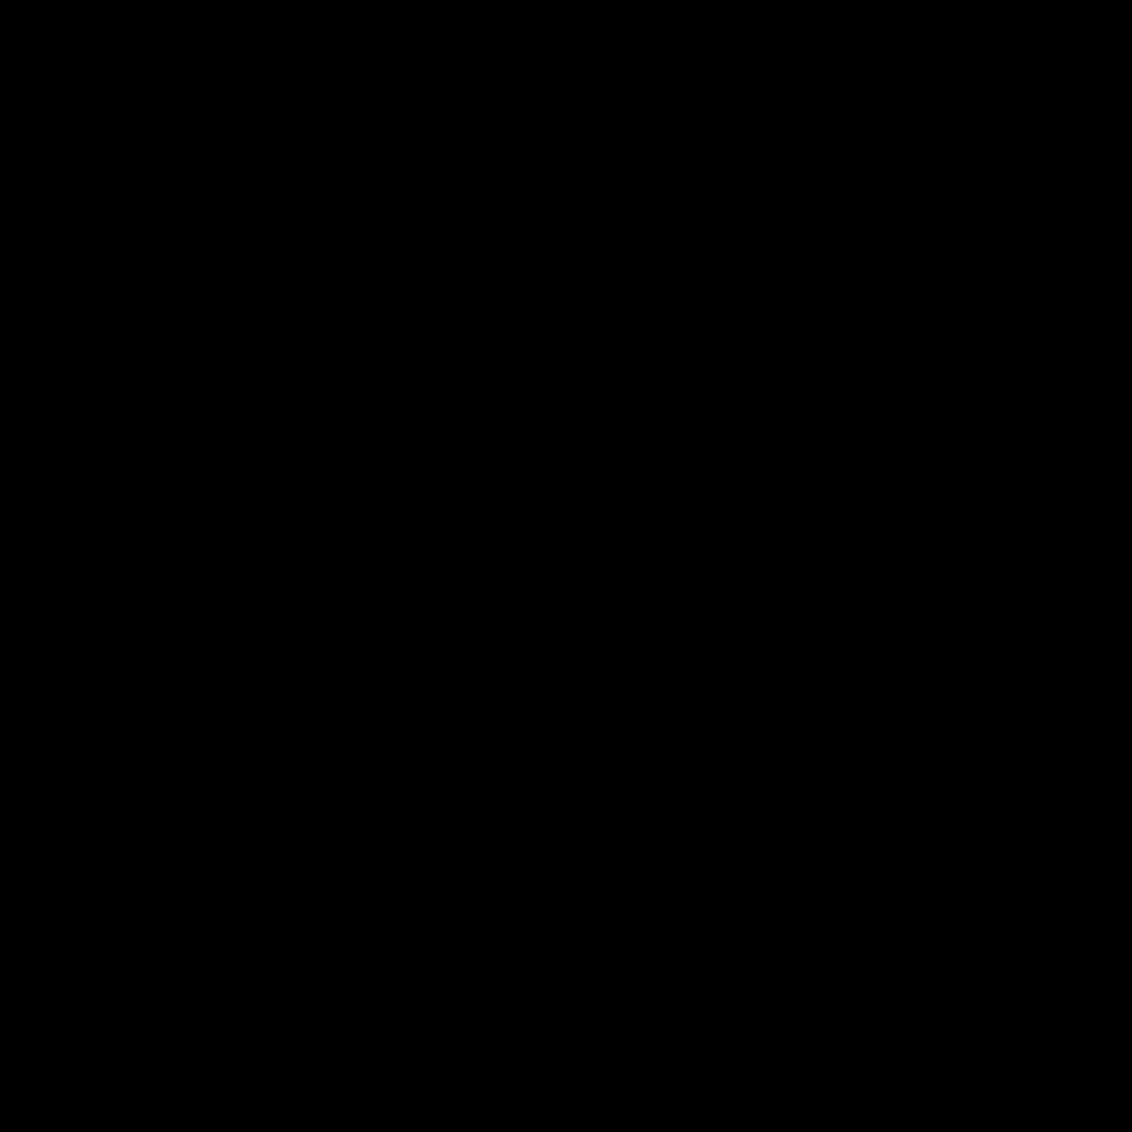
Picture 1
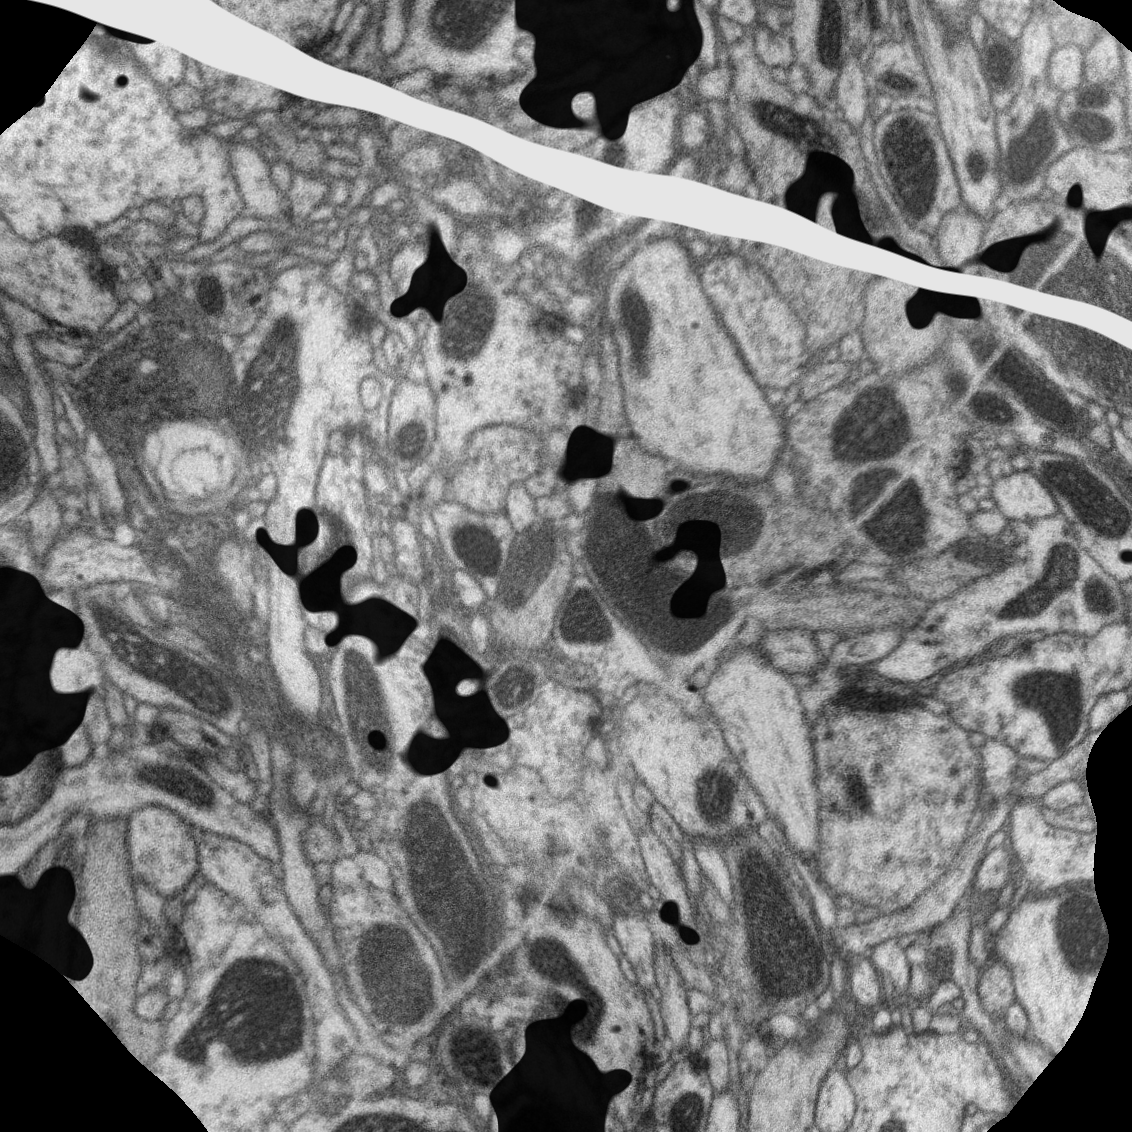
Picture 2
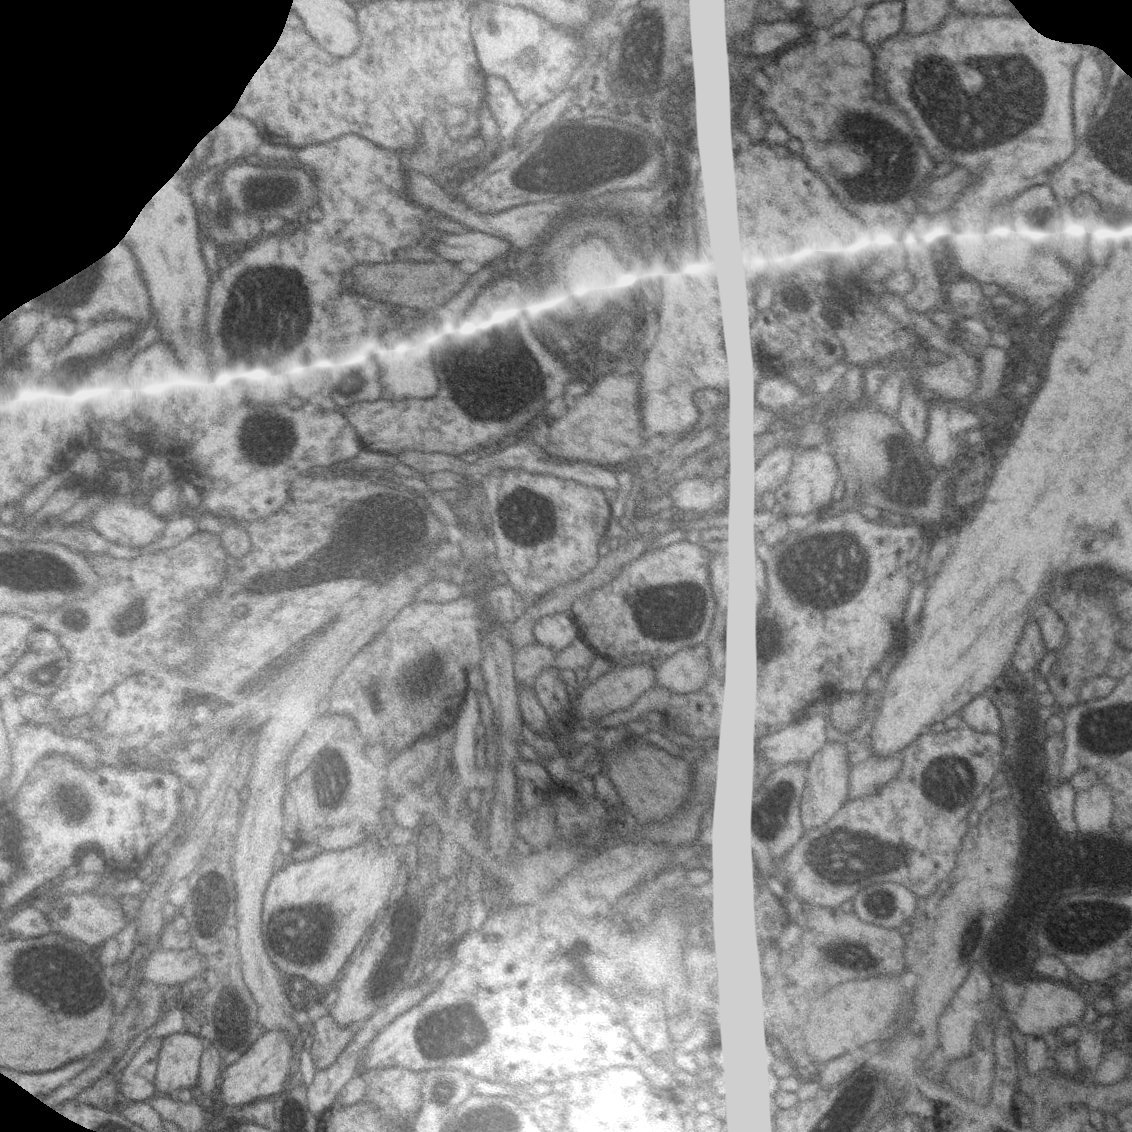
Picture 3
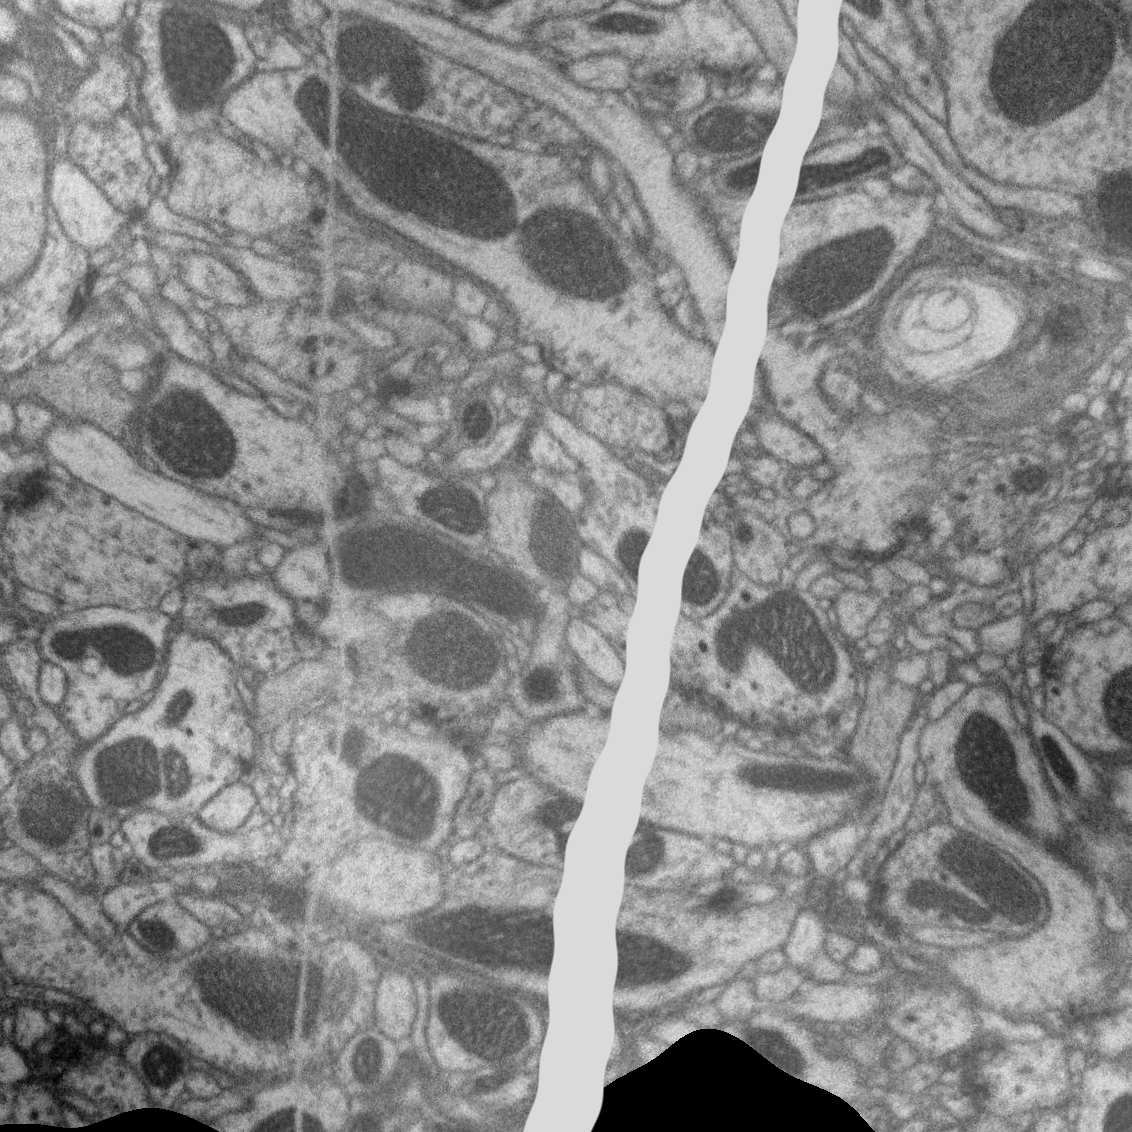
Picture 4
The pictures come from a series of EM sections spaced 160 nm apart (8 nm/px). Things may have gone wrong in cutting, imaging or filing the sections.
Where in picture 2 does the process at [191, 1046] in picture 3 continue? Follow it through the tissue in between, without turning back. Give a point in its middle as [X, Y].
[836, 1109]

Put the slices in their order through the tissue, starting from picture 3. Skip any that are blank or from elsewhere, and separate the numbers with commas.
3, 4, 2

